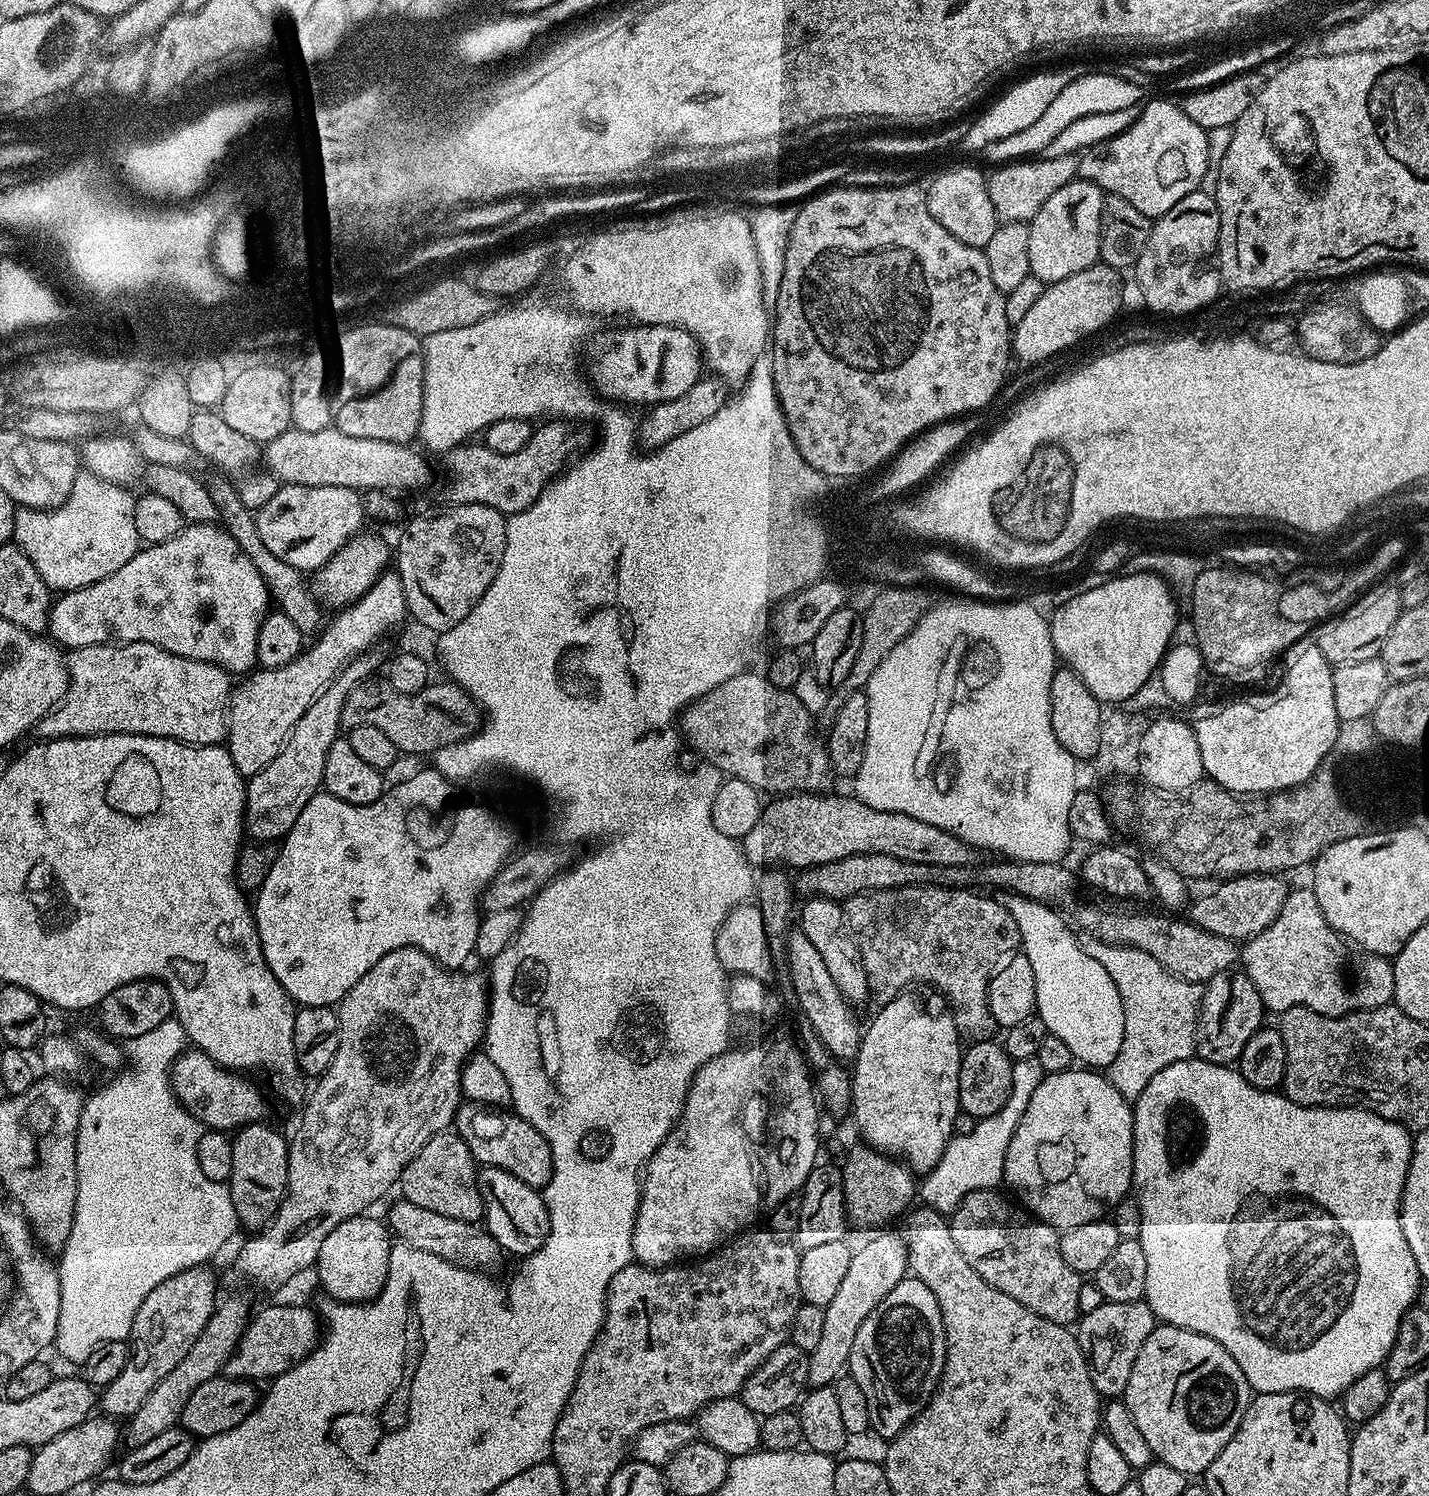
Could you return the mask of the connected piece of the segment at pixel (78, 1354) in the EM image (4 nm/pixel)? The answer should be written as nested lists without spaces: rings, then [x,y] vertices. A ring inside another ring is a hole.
[[[173,1018],[154,1026],[147,1034],[138,1034],[138,1038],[127,1041],[126,1060],[127,1067],[115,1073],[112,1080],[101,1092],[96,1092],[85,1099],[82,1106],[82,1114],[78,1122],[78,1134],[76,1135],[76,1169],[78,1170],[78,1194],[74,1206],[74,1226],[70,1230],[70,1238],[66,1242],[63,1252],[58,1256],[58,1271],[60,1274],[60,1313],[58,1314],[58,1330],[54,1341],[54,1352],[57,1352],[64,1360],[76,1366],[82,1366],[86,1358],[102,1342],[111,1340],[127,1341],[132,1334],[132,1323],[138,1314],[138,1306],[146,1302],[146,1294],[154,1290],[166,1278],[174,1278],[174,1274],[182,1274],[191,1268],[199,1268],[209,1263],[212,1252],[220,1252],[224,1248],[224,1240],[228,1240],[235,1234],[236,1228],[241,1227],[232,1195],[225,1182],[210,1182],[206,1174],[198,1166],[198,1138],[202,1131],[199,1120],[195,1120],[180,1104],[180,1099],[172,1092],[170,1083],[170,1069],[176,1057],[185,1051],[189,1043],[184,1028],[179,1020]]]

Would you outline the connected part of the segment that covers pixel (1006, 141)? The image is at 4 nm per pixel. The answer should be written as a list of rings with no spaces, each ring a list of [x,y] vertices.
[[[1092,73],[1086,76],[1076,76],[1058,94],[1054,102],[1046,106],[1046,111],[1031,126],[1020,130],[1009,138],[999,139],[998,142],[988,143],[982,149],[982,156],[993,164],[1004,164],[1013,160],[1026,158],[1043,153],[1044,148],[1054,140],[1055,135],[1062,134],[1066,127],[1078,118],[1089,114],[1106,113],[1107,111],[1123,110],[1125,107],[1140,104],[1147,97],[1147,89],[1124,78],[1104,73]]]

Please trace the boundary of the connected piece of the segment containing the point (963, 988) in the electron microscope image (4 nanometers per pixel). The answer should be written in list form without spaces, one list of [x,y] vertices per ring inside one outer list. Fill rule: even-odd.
[[[906,885],[904,888],[863,892],[843,901],[848,928],[858,946],[858,954],[862,954],[862,966],[866,966],[869,997],[883,1006],[913,986],[931,986],[948,1001],[956,1029],[965,1041],[989,1039],[994,1025],[988,1009],[988,983],[992,981],[993,972],[1021,947],[1021,943],[1018,922],[1010,910],[1006,910],[999,899],[991,900],[988,896],[991,895],[966,888]],[[960,936],[964,936],[964,952],[960,952]]]

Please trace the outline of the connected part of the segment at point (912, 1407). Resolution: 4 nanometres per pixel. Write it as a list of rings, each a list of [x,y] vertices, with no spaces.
[[[906,1278],[874,1306],[870,1318],[862,1322],[862,1330],[858,1330],[858,1338],[854,1338],[854,1350],[850,1350],[847,1371],[862,1386],[866,1394],[866,1406],[870,1406],[871,1431],[883,1438],[898,1435],[907,1424],[919,1416],[932,1400],[940,1375],[944,1369],[946,1358],[946,1334],[942,1314],[938,1310],[938,1298],[930,1294],[930,1286],[915,1278]]]

